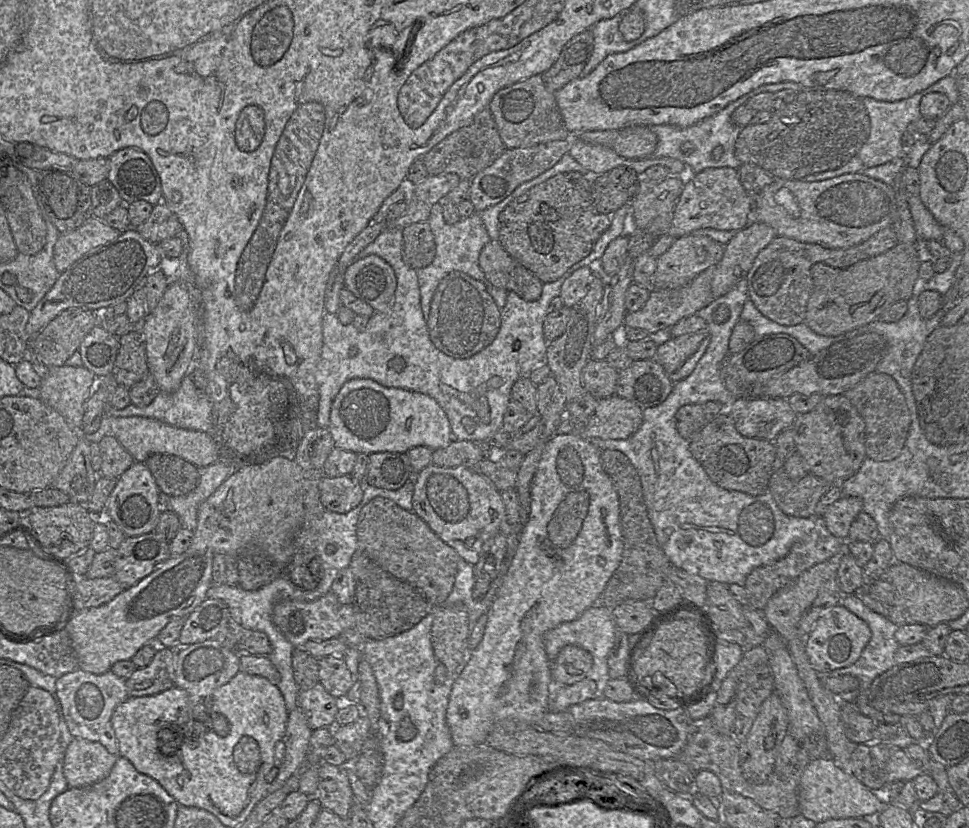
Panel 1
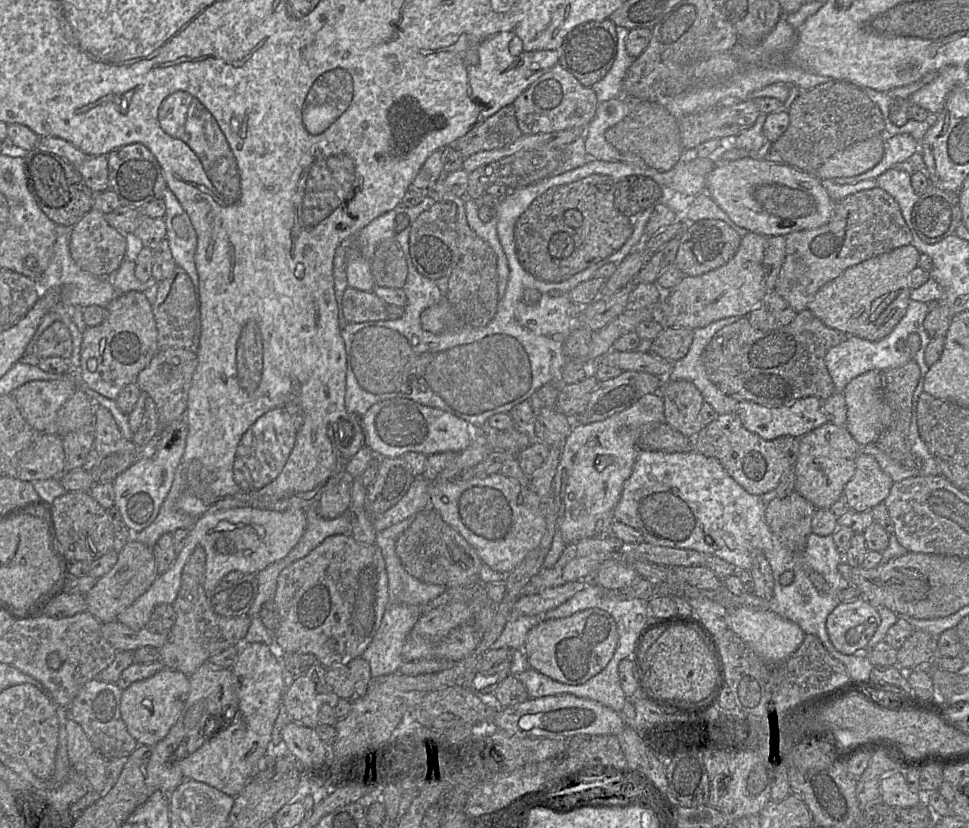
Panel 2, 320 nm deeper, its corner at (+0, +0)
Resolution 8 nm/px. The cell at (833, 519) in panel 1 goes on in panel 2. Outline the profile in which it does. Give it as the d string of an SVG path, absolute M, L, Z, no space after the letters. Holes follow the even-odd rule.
M861 454L861 465L856 479L848 486L844 497L849 510L873 513L878 505L885 505L894 485L891 477L868 454Z

